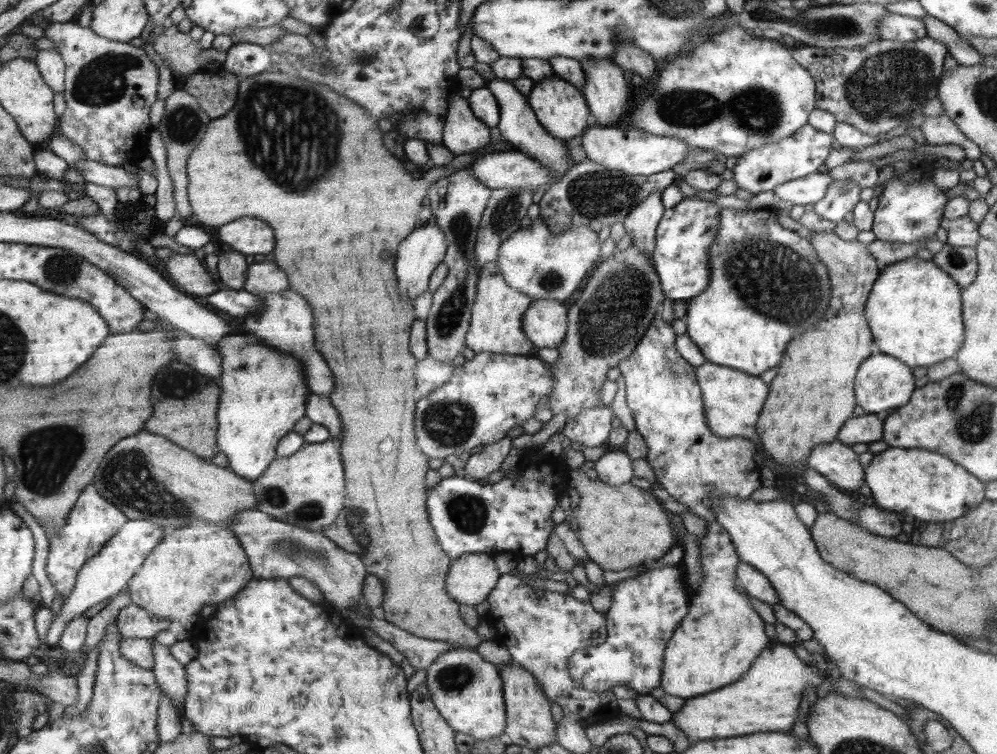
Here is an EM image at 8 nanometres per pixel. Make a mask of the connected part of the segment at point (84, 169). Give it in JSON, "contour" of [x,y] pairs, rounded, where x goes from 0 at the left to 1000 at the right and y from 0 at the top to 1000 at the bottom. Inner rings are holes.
{"contour":[[[88,210],[79,212],[71,219],[84,236],[85,243],[92,243],[108,249],[122,249],[123,247],[138,247],[138,229],[132,231],[118,220],[106,220]]]}

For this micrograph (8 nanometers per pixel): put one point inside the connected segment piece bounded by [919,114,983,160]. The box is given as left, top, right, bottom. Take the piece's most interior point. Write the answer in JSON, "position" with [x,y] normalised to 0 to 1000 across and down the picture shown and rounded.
{"position":[943,172]}

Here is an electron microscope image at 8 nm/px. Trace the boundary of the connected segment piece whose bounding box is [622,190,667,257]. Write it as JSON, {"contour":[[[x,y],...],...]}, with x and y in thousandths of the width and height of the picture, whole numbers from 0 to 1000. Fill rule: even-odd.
{"contour":[[[659,252],[652,255],[644,268],[641,268],[627,288],[624,288],[628,308],[634,316],[633,326],[642,329],[642,333],[654,341],[654,337],[657,336],[661,294],[668,279],[664,267],[664,252]]]}

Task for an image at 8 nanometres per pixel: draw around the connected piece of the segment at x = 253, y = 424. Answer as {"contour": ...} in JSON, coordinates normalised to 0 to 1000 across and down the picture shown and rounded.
{"contour":[[[249,443],[243,444],[231,444],[226,446],[221,454],[218,464],[223,471],[223,499],[221,500],[221,517],[224,517],[221,521],[221,538],[220,538],[220,590],[222,599],[227,602],[230,610],[229,621],[236,625],[237,629],[240,629],[242,633],[248,634],[253,639],[259,637],[263,633],[265,626],[269,623],[272,618],[272,613],[279,606],[277,594],[280,586],[284,580],[287,580],[289,574],[292,574],[296,570],[296,564],[299,562],[307,552],[308,541],[308,528],[311,521],[311,517],[308,515],[307,497],[304,492],[304,481],[300,479],[300,475],[294,473],[292,469],[284,468],[283,466],[278,466],[276,462],[273,462],[271,458],[265,456],[263,452],[257,452],[257,448]]]}

